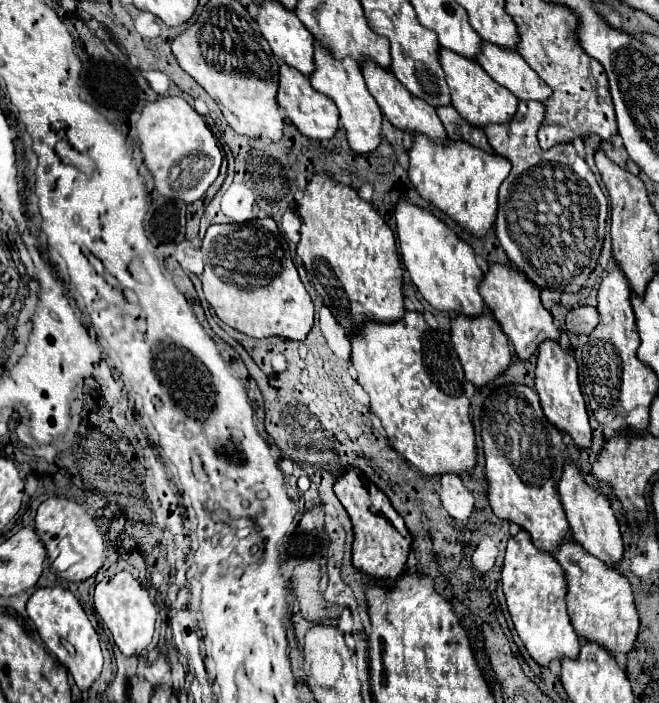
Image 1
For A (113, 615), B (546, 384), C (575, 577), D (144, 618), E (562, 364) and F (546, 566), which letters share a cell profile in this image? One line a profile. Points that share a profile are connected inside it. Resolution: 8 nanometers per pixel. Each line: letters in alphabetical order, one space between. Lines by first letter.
A D
B E
C
F

